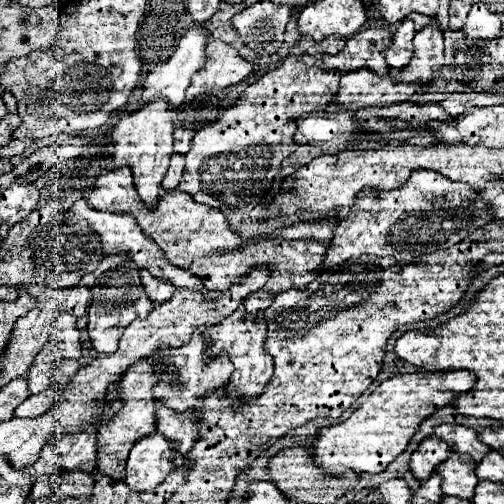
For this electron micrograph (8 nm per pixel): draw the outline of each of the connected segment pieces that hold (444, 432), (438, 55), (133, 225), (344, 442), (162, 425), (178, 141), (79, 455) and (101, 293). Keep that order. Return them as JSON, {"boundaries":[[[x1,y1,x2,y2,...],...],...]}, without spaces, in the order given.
{"boundaries":[[[439,424,439,426,435,426,435,436,441,438,443,442,447,442,453,452,465,452,475,462,481,462,481,458,491,450,489,446,481,444,477,440,477,432,473,428,467,428,467,426]],[[431,18,431,22,415,34,413,40,413,58,411,62,397,72,397,80,401,82,431,82,435,80,439,68,443,66,443,30,439,28,439,20]],[[79,200,75,202,69,210,67,210,67,216,79,216,83,218,91,230,97,232,99,236,99,242,101,242,101,248,105,254,117,254,117,252,131,252,133,256,133,262,139,266,139,268,149,268,149,272,155,276,155,278,163,278,163,280,169,280,173,282,175,286,189,286,189,288,203,288,199,278,193,276,191,272,187,272,185,268,177,268,175,264,171,264,165,256,165,252,161,252,161,248,157,248,157,244,153,244,153,240,149,240,149,236,145,236,145,232,141,232,137,220,127,214,127,212,99,212,99,210,91,210,87,206,85,200]],[[469,370,455,372,423,372,423,374,397,374,381,382,379,392,371,392,367,400,353,410,353,414,327,428,319,428,313,436,313,462,333,476,345,470,377,474,387,468,409,444,423,418,437,408,453,402,453,396,473,388,475,376]],[[159,406,155,412,157,418,157,430,165,434,169,440,177,442,179,452,189,452,193,446,193,440,197,440,197,418,193,410,175,412,171,408]],[[183,126,175,128,175,142,173,142,175,144,175,152,185,154,189,150,189,146,191,146,193,134,195,134,193,128,183,128]],[[97,426,83,432,71,432,57,440,57,448,63,456,65,470,93,472,97,462]],[[125,284,125,286,93,286,93,300,89,306,89,324,87,332,93,342,93,348,99,354,111,354,117,350,117,342,121,338,121,330,127,328,135,318,145,318,151,310,153,304,147,298,147,292,141,284]]]}

